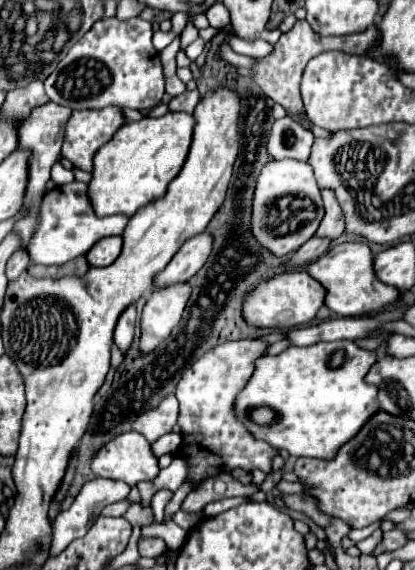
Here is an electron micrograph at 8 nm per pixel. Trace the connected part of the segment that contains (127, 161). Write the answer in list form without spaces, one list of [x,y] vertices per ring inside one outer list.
[[[166,113],[164,117],[144,117],[142,121],[120,127],[110,145],[104,145],[94,155],[88,197],[96,215],[122,213],[132,217],[146,203],[162,197],[188,157],[194,125],[196,121],[188,113]]]

